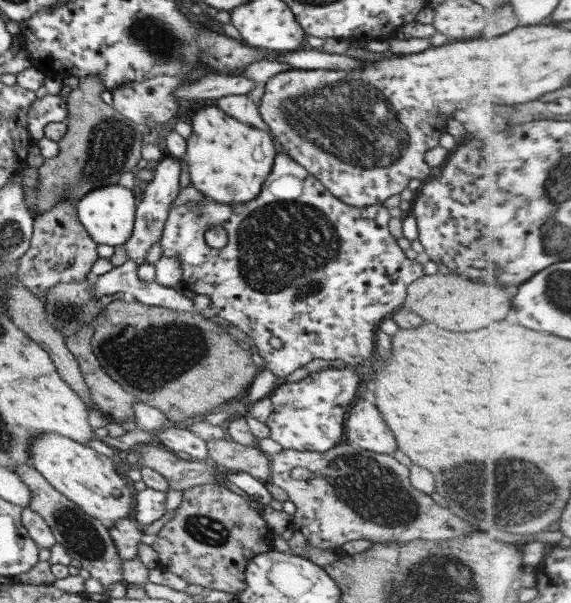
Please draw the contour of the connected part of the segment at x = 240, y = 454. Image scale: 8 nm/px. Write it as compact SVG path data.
M229 439L206 441L210 460L228 471L246 472L252 477L269 480L271 458L259 450L257 445L245 446Z

